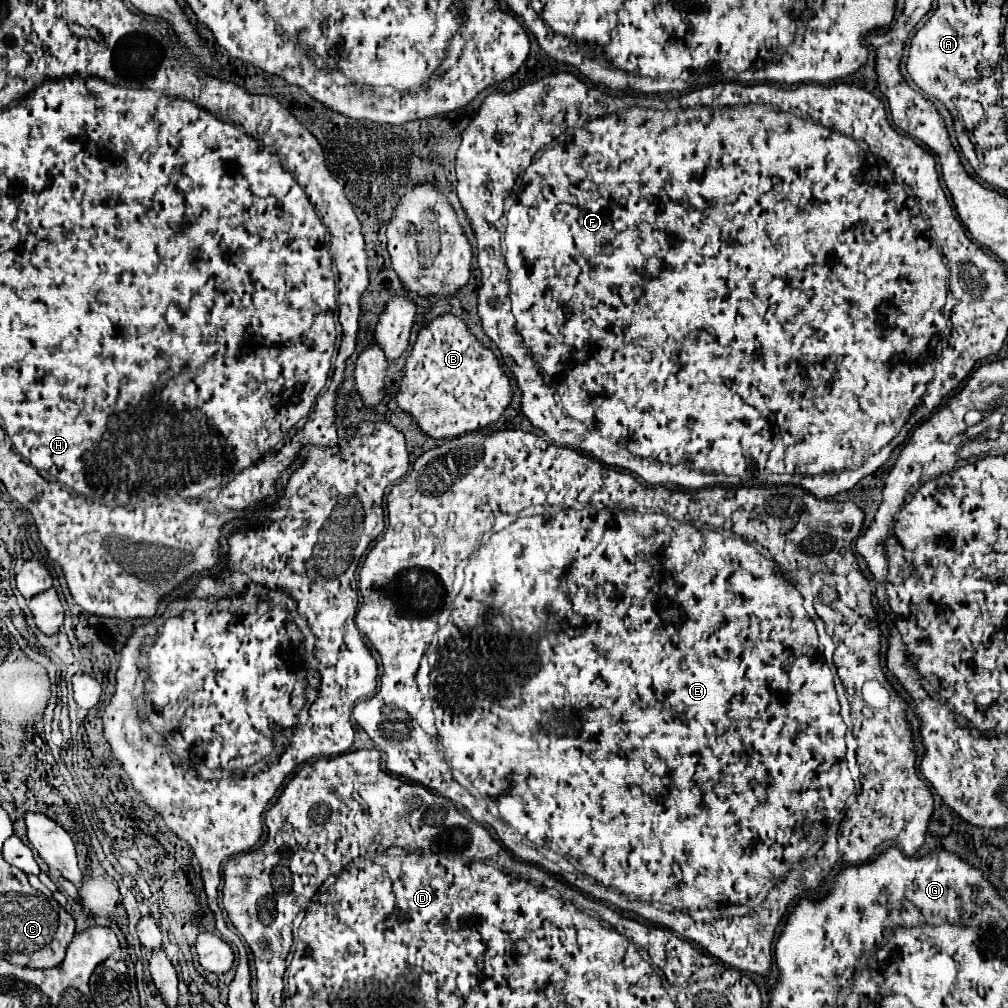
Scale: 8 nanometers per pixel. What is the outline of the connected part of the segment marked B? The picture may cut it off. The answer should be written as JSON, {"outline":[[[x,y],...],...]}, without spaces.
{"outline":[[[445,313],[420,329],[400,369],[394,401],[428,437],[452,439],[496,423],[512,403],[512,387],[494,351],[484,347],[460,317]]]}

